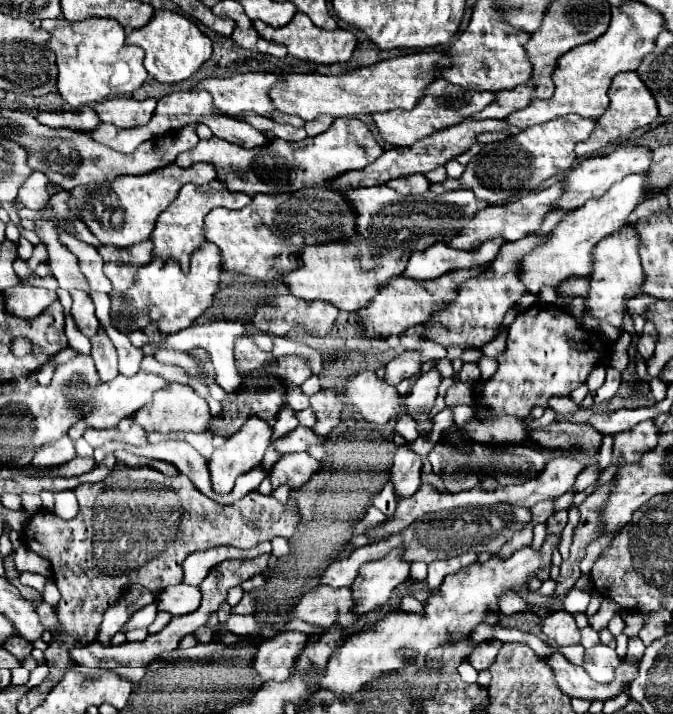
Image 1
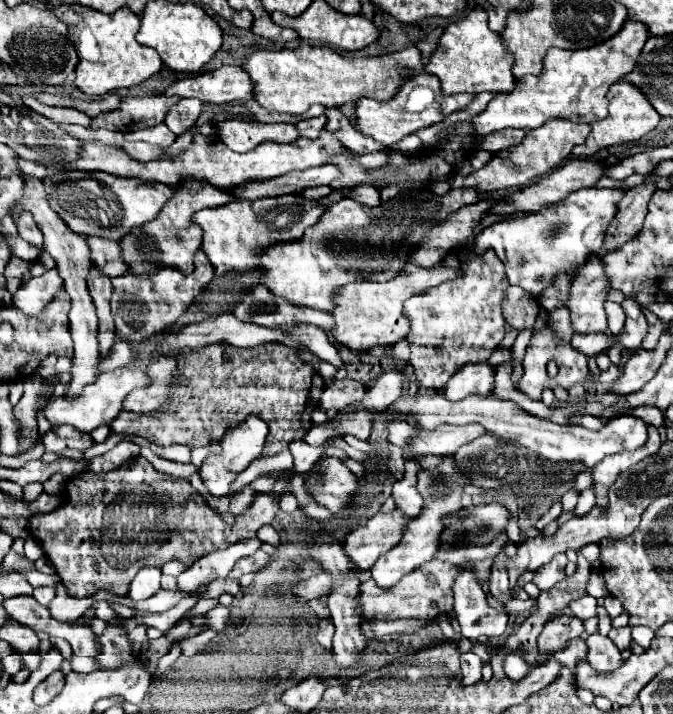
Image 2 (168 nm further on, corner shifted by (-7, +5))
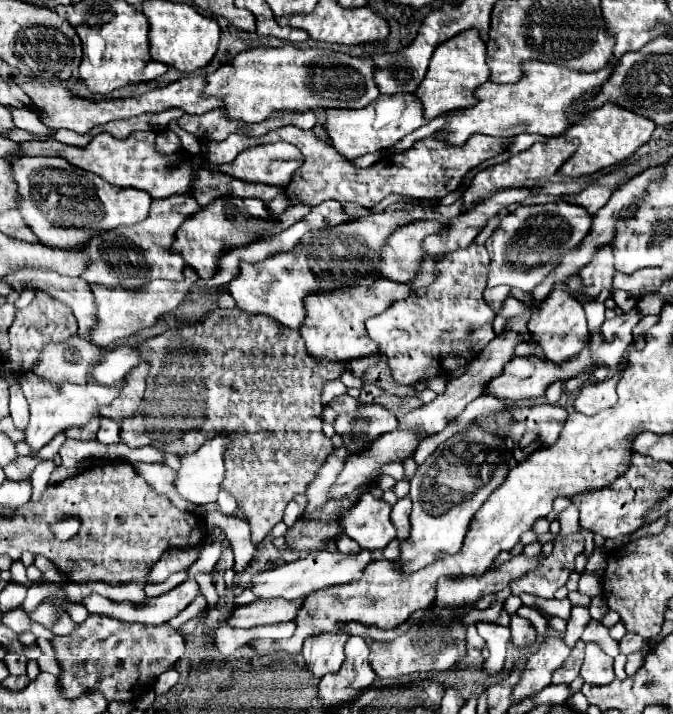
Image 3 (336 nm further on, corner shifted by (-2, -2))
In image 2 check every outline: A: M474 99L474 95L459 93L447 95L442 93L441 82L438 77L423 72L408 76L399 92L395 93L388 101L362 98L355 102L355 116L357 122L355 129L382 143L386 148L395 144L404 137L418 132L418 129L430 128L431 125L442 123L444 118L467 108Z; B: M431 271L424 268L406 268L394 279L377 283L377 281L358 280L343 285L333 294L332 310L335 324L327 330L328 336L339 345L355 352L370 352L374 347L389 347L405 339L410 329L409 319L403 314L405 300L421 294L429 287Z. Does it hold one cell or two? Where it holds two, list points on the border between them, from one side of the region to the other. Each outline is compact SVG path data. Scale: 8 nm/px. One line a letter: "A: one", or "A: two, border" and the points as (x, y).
A: one
B: one

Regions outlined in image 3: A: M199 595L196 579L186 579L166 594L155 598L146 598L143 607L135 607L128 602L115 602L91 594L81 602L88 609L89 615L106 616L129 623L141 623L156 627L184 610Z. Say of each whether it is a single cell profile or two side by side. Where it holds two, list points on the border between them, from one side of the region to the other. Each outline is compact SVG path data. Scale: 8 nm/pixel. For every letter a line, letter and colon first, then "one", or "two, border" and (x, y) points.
A: one

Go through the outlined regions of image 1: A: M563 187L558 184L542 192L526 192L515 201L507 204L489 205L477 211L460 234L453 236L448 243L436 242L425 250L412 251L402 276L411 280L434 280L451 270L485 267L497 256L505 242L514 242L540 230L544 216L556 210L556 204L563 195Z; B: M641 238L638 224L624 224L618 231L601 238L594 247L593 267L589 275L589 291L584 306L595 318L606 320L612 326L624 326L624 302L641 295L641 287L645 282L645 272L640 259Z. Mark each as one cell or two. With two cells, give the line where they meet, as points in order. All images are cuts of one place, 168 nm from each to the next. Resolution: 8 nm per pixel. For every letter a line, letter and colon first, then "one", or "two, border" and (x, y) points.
A: two, border (505, 241), (501, 237), (495, 237), (483, 241), (470, 250), (457, 249), (446, 243)
B: one

